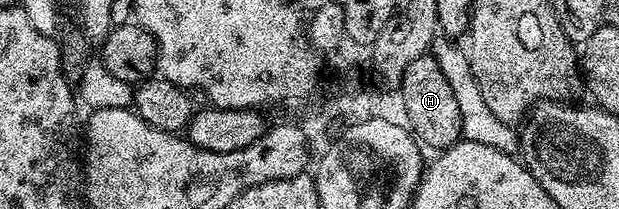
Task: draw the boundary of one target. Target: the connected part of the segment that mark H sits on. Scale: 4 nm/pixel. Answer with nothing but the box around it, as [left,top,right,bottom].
[398,54,463,150]

